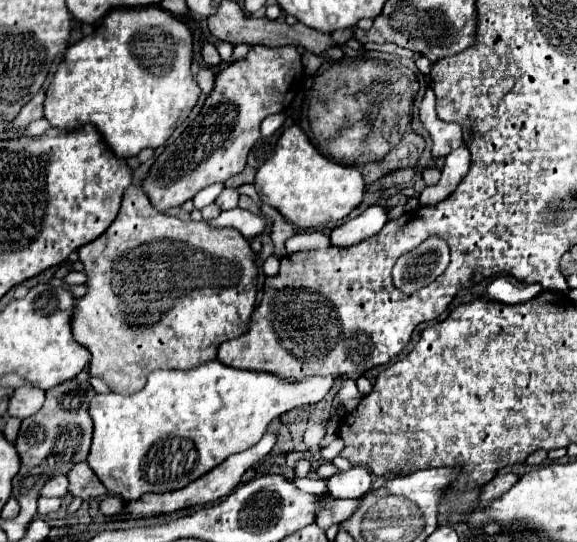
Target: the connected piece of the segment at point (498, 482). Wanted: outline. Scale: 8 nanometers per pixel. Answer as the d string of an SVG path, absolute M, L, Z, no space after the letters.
M499 473L499 475L495 475L495 477L483 487L479 503L485 505L489 499L493 499L493 497L497 497L497 495L503 495L505 491L509 491L511 485L517 483L517 479L519 479L517 473Z

